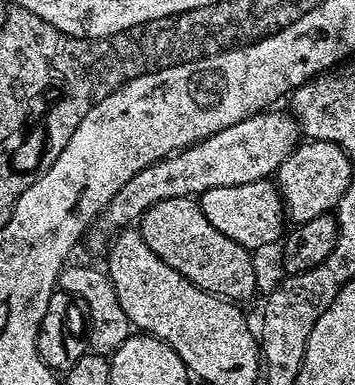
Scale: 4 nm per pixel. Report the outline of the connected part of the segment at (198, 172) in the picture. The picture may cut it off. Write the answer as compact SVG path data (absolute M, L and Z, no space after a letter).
M267 110L236 122L224 130L214 132L197 144L189 144L177 154L171 154L140 170L113 196L112 202L103 210L103 215L88 232L86 242L94 252L107 249L112 235L123 231L156 202L168 198L201 196L220 186L247 185L250 182L269 179L281 164L294 153L300 143L300 125L289 111Z

